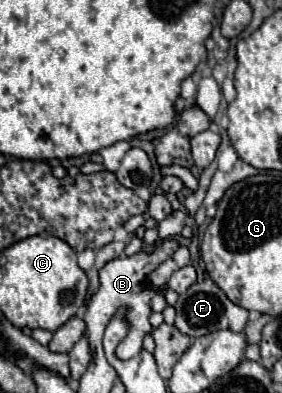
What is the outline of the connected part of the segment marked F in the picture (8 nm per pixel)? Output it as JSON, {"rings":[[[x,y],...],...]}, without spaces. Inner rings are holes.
{"rings":[[[204,279],[204,281],[198,281],[194,283],[192,287],[188,287],[186,293],[182,293],[178,297],[178,303],[174,305],[176,309],[176,327],[190,335],[192,339],[196,337],[202,337],[202,335],[208,335],[212,331],[220,331],[220,329],[232,329],[232,331],[242,331],[246,321],[248,321],[248,311],[236,303],[232,303],[224,291],[212,281],[212,279]]]}

